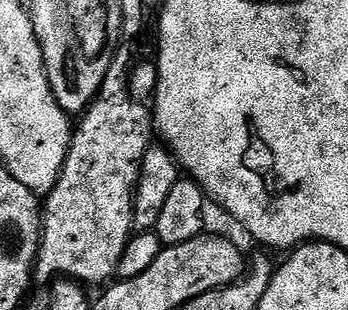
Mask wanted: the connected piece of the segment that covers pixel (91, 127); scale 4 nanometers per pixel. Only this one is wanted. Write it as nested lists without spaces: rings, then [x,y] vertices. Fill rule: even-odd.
[[[120,47],[116,48],[113,64],[109,67],[97,98],[72,128],[67,161],[63,165],[61,176],[49,194],[44,196],[41,248],[37,251],[35,268],[38,280],[64,277],[82,285],[104,284],[116,276],[123,249],[134,234],[133,196],[137,193],[137,182],[141,179],[143,157],[155,143],[155,115],[150,108],[148,111],[139,100],[133,99],[129,92],[129,66],[133,63],[133,51],[129,47]]]

